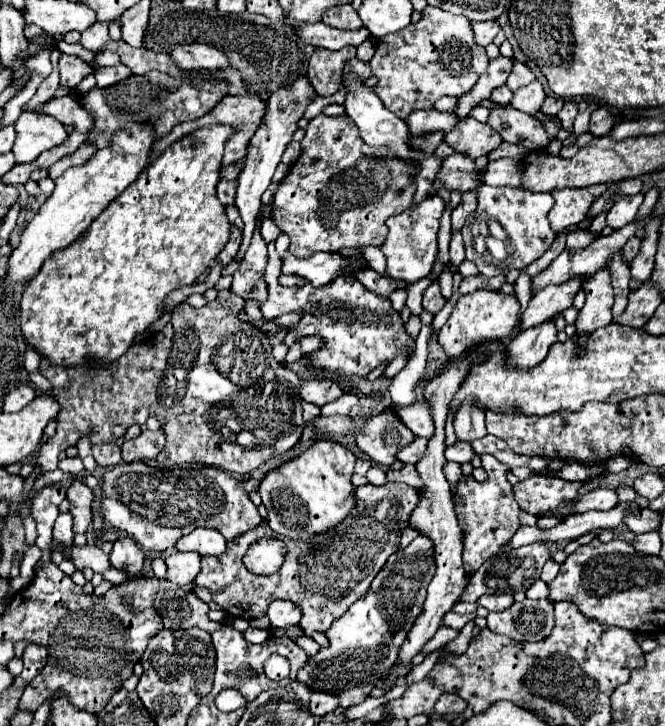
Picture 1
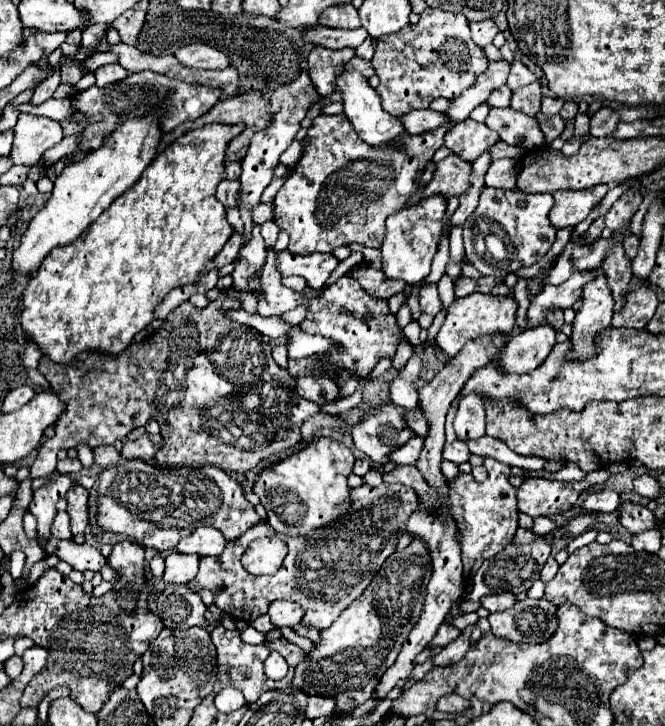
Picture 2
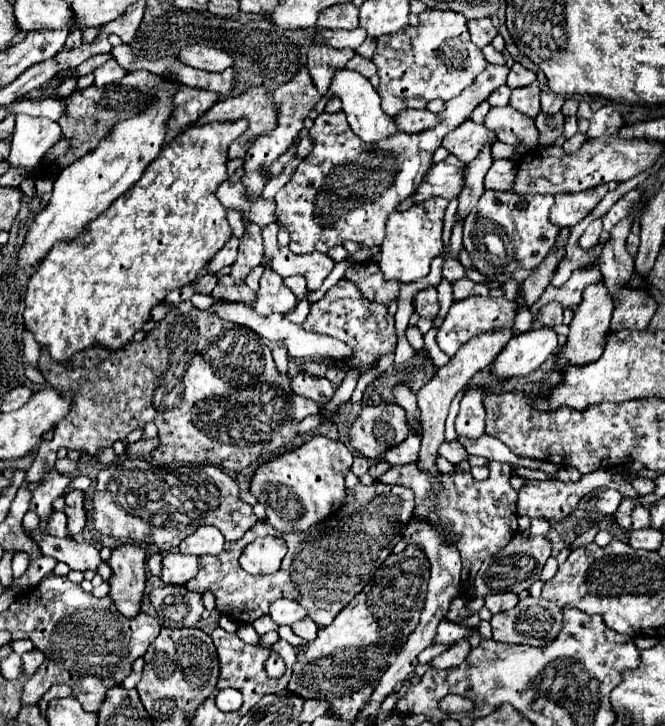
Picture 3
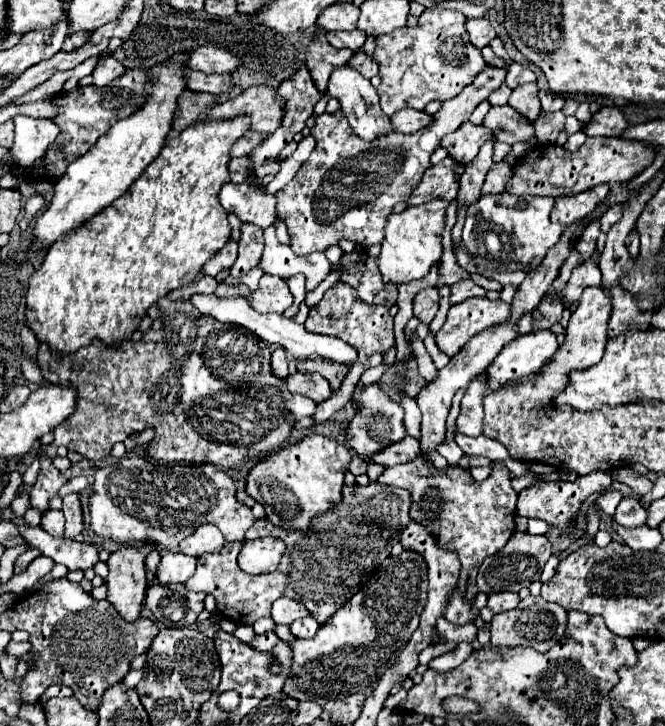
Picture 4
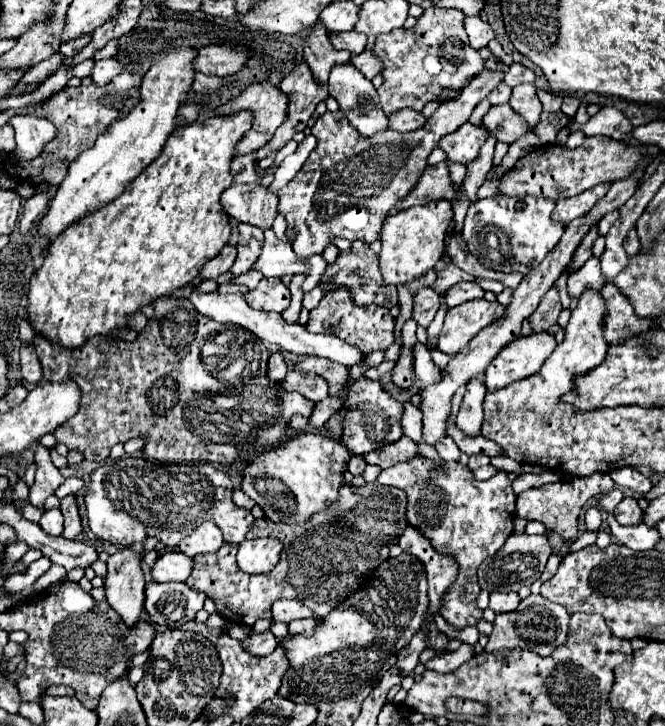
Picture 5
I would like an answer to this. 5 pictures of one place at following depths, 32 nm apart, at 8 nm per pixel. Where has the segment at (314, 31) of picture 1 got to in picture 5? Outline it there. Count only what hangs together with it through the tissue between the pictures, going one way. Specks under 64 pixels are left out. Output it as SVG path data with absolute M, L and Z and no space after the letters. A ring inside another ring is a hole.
M350 30L350 32L332 32L330 34L330 42L334 44L336 50L348 50L352 54L364 52L366 40L368 38L364 34L358 34L354 30Z

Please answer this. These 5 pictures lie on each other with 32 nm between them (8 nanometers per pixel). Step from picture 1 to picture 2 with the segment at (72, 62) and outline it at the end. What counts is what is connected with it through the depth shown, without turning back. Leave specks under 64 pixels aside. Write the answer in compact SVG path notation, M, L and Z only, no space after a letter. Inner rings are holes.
M70 60L64 62L64 66L60 68L60 72L62 72L62 82L70 82L70 84L76 84L84 76L80 64L74 64Z

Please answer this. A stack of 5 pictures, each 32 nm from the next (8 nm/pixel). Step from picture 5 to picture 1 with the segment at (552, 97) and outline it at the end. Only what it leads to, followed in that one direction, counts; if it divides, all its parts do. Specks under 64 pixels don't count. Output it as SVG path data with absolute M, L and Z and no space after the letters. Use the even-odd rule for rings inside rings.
M546 96L544 104L542 104L542 114L546 114L546 116L556 116L556 114L560 112L562 104L564 104L564 100L554 98L554 96Z

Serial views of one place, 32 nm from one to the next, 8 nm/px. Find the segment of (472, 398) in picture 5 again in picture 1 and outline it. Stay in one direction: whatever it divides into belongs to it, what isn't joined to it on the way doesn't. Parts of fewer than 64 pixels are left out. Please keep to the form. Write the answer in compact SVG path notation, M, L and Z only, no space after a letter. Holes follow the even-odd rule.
M464 400L464 404L460 404L460 412L456 412L454 416L454 430L458 440L462 442L472 442L476 438L486 436L484 410L476 408L472 400Z

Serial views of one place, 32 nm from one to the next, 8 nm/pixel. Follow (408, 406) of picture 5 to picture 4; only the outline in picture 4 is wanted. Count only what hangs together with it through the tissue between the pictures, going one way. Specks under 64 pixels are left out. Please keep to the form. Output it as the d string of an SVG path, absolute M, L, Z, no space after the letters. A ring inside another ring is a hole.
M406 396L400 404L402 404L404 410L406 410L406 414L404 414L404 424L406 424L408 436L420 440L420 408L416 406L414 398L408 398L408 396Z

